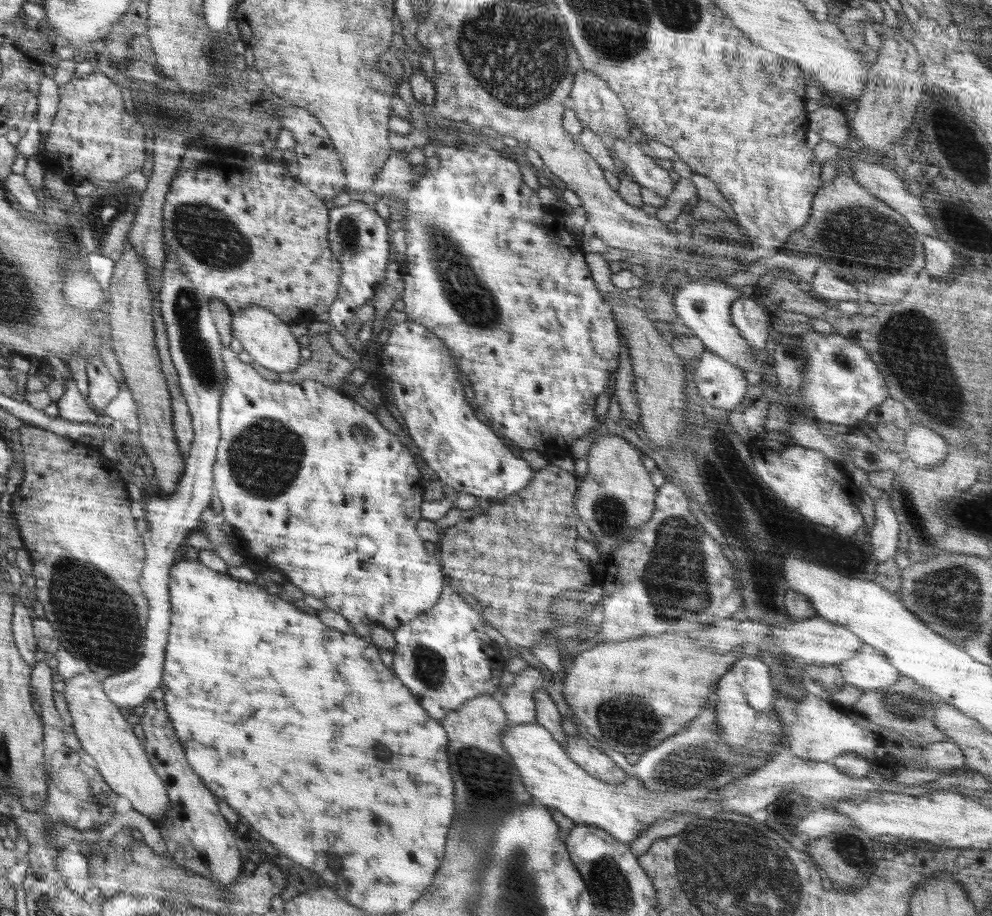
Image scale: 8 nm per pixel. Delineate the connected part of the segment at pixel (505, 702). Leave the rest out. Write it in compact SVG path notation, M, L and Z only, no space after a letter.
M529 666L515 674L508 688L500 689L496 698L509 722L514 725L536 723L534 693L543 688L543 680L540 670Z

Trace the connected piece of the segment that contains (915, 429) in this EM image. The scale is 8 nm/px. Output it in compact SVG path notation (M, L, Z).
M912 424L903 432L900 440L903 450L908 453L908 459L913 460L917 466L936 466L949 451L950 444L930 428Z

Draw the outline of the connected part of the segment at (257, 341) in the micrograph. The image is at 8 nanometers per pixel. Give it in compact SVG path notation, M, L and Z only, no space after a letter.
M250 305L231 313L232 334L236 337L253 360L274 372L296 371L300 367L300 344L296 342L290 328L278 315L267 308Z

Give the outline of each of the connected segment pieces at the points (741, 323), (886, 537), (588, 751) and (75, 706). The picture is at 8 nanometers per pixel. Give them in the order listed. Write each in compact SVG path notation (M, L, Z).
M745 294L731 304L731 317L734 326L740 331L740 336L751 344L753 351L765 358L768 332L775 323L773 318L756 302L756 294Z
M890 500L874 501L875 525L871 529L870 543L879 563L893 559L898 548L898 534L902 531Z
M579 734L567 735L567 742L562 746L570 756L570 760L577 763L590 776L610 784L620 784L625 780L626 774L622 768L616 765L605 752L591 746Z
M84 667L78 674L61 679L66 684L68 712L72 716L73 729L80 741L82 752L96 761L96 769L105 783L119 796L128 798L134 810L154 822L161 821L169 811L168 786L157 775L132 728L124 724L118 705L109 699L102 684L96 682L92 669Z

